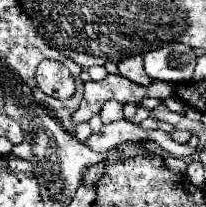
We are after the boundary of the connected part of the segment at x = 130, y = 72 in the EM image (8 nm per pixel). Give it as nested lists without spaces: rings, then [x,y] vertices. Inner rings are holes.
[[[133,55],[133,57],[127,57],[123,59],[121,63],[117,63],[119,67],[119,73],[127,79],[131,79],[133,83],[137,85],[149,85],[151,79],[145,75],[145,69],[143,69],[143,57],[141,55]]]

